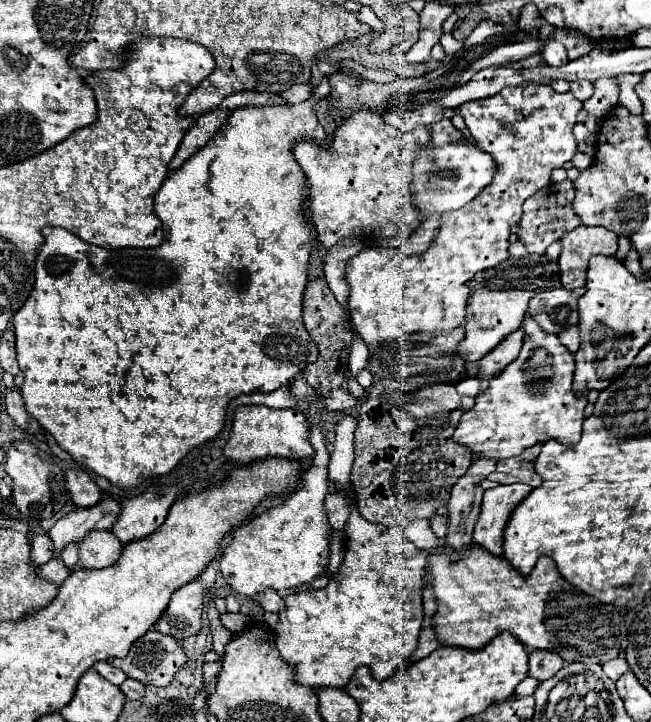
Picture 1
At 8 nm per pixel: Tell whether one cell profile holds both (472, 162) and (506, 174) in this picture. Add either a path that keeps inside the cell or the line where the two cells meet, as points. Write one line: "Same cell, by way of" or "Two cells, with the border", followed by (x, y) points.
Two cells, with the border (442, 214), (462, 209), (494, 181), (494, 176), (496, 176), (497, 172), (497, 162), (489, 153), (481, 151), (477, 146)

